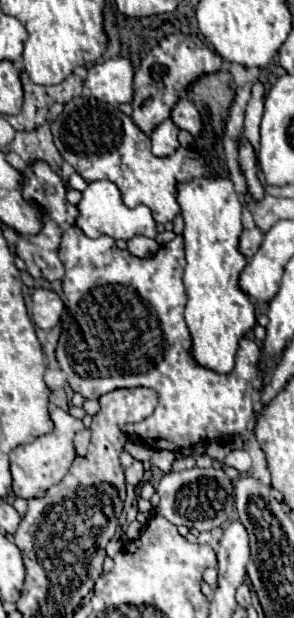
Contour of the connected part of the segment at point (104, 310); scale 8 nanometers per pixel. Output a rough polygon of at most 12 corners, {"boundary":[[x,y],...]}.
{"boundary":[[62,234],[56,348],[84,398],[158,392],[130,434],[154,450],[240,436],[260,348],[232,372],[192,356],[184,238],[136,258]]}

